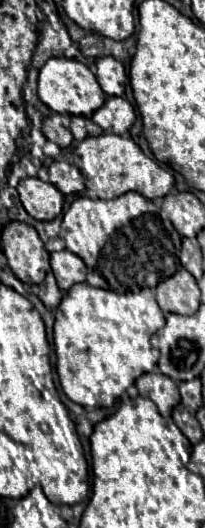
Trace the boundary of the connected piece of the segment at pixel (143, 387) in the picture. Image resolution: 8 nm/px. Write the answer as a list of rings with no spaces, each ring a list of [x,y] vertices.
[[[149,372],[149,374],[143,374],[141,378],[137,378],[135,384],[137,384],[139,394],[143,398],[153,400],[159,408],[159,414],[169,420],[173,408],[179,404],[179,390],[177,390],[175,382],[161,372]]]

